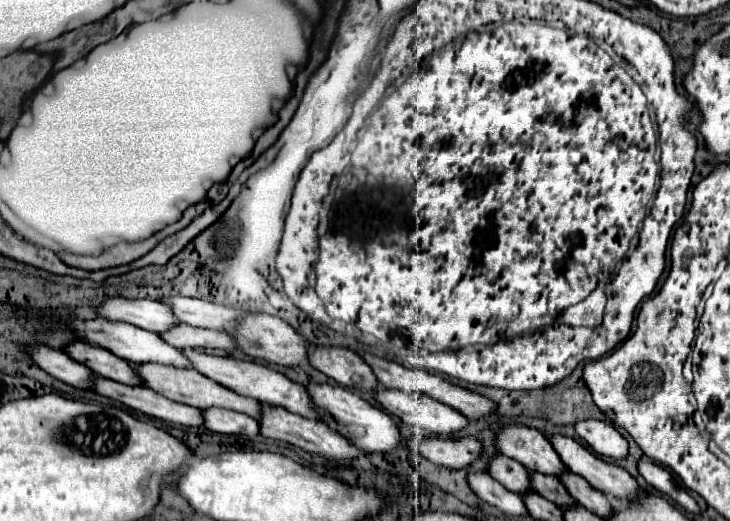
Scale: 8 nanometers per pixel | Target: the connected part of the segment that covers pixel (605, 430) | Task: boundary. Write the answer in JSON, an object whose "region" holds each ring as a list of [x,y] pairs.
{"region":[[[595,418],[579,420],[579,422],[575,422],[575,430],[595,450],[595,454],[599,454],[603,458],[619,460],[619,458],[627,456],[627,452],[629,452],[627,440],[609,422],[595,420]]]}

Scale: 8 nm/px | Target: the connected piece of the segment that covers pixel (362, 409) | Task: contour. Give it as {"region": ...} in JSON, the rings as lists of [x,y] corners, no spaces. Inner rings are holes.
{"region":[[[315,382],[305,384],[305,390],[311,394],[311,398],[315,398],[315,406],[323,406],[323,410],[327,410],[327,414],[331,414],[331,418],[327,418],[325,424],[331,426],[331,430],[335,430],[337,434],[343,434],[349,442],[355,442],[355,446],[359,446],[359,450],[389,452],[401,444],[399,430],[393,424],[393,420],[389,418],[389,414],[371,406],[369,402],[365,402],[361,396],[353,394],[351,390],[343,390],[341,386],[331,386],[331,384],[315,384]]]}

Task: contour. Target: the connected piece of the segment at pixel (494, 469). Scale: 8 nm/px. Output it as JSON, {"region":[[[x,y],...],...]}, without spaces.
{"region":[[[503,454],[495,456],[495,458],[489,462],[487,472],[489,472],[497,482],[501,482],[507,490],[511,490],[511,492],[515,492],[515,494],[519,494],[519,490],[521,490],[521,492],[531,490],[531,486],[529,486],[529,480],[531,480],[531,478],[529,478],[529,472],[527,472],[519,462],[511,460],[511,458],[503,456]]]}

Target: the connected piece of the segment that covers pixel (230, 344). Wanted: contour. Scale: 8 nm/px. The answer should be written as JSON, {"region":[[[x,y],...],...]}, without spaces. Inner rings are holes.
{"region":[[[187,324],[175,326],[175,330],[167,330],[167,334],[161,334],[161,338],[179,348],[235,348],[235,342],[229,334],[221,330],[193,328]]]}

